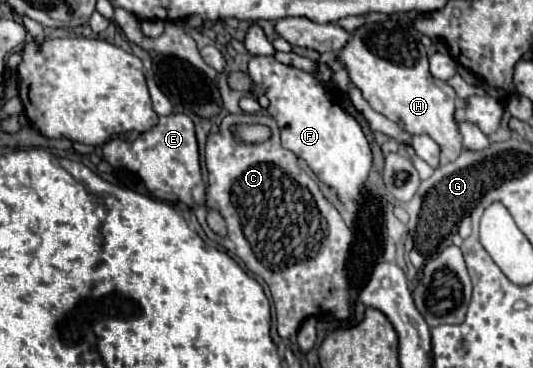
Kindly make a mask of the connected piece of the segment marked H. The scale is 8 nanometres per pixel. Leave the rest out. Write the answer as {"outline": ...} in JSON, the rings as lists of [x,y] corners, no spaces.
{"outline":[[[386,19],[380,23],[366,23],[352,31],[350,41],[344,45],[344,49],[338,51],[338,61],[344,65],[344,69],[348,69],[350,81],[362,91],[364,99],[370,103],[374,111],[398,123],[410,135],[422,135],[422,133],[430,135],[442,147],[442,157],[440,157],[442,165],[456,161],[456,157],[462,153],[462,137],[454,121],[456,93],[448,83],[430,75],[428,55],[420,41],[420,33],[414,29],[414,25],[410,25],[406,19]]]}

